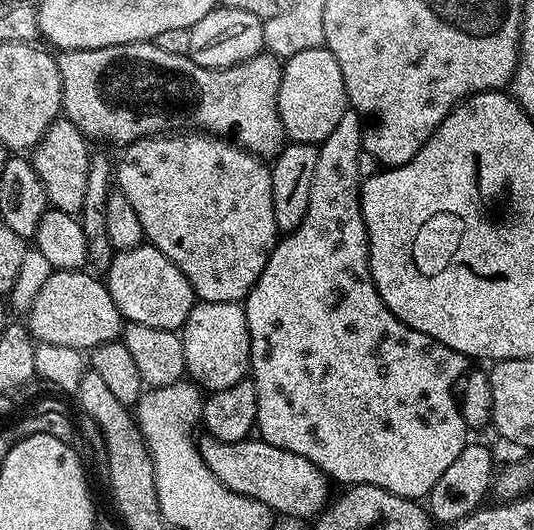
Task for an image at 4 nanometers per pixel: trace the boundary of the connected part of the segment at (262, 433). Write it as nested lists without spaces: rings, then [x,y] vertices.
[[[348,109],[340,117],[336,129],[327,139],[322,140],[318,147],[318,160],[316,173],[310,186],[310,200],[308,209],[304,213],[302,223],[295,231],[283,234],[275,242],[272,253],[256,281],[244,300],[246,309],[246,324],[250,334],[250,370],[249,378],[252,380],[258,398],[258,422],[256,431],[265,443],[276,445],[280,449],[288,449],[288,453],[296,453],[308,461],[312,461],[335,484],[353,485],[367,483],[376,485],[393,495],[405,499],[422,501],[429,496],[430,490],[440,481],[444,469],[460,457],[460,453],[468,442],[468,428],[462,411],[458,407],[456,388],[468,370],[467,356],[461,355],[456,349],[448,349],[448,345],[440,345],[432,337],[404,325],[384,305],[380,293],[370,276],[370,246],[366,240],[366,226],[362,220],[360,206],[360,187],[354,183],[354,166],[358,163],[360,148],[362,146],[363,122],[357,111]]]

